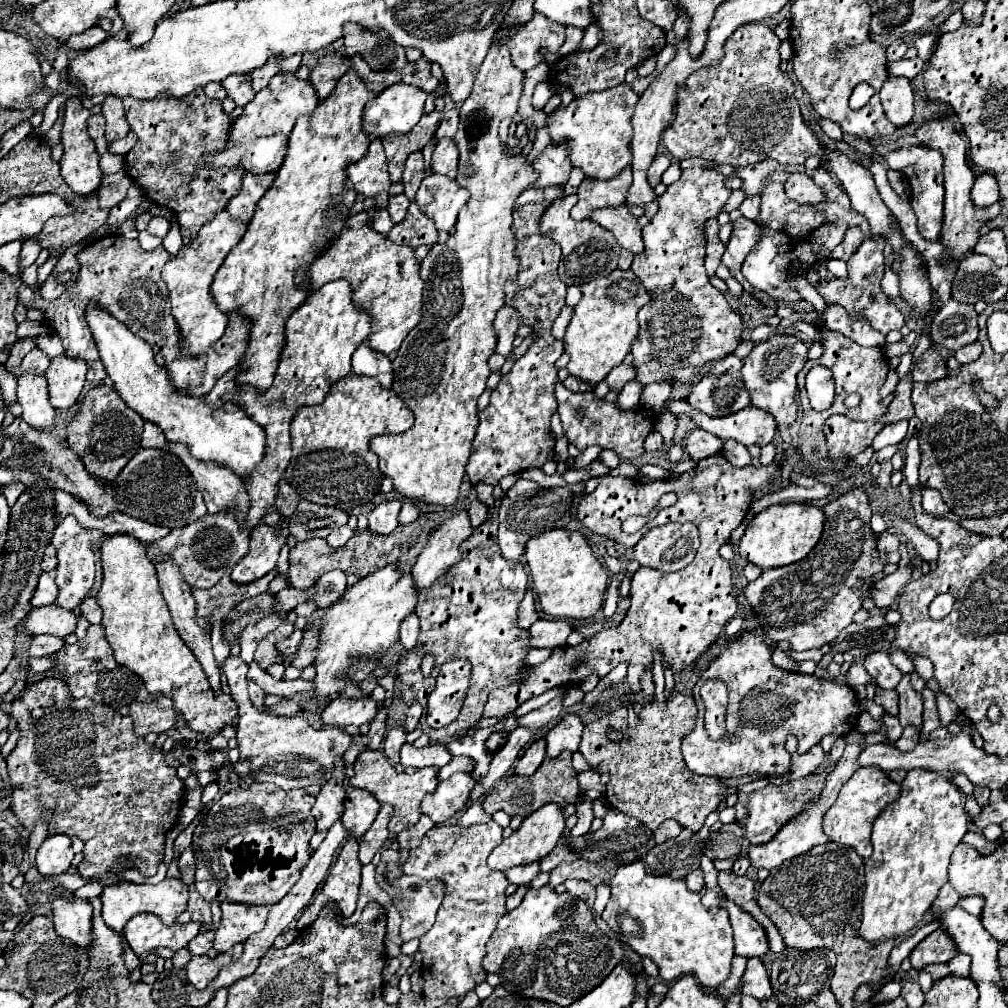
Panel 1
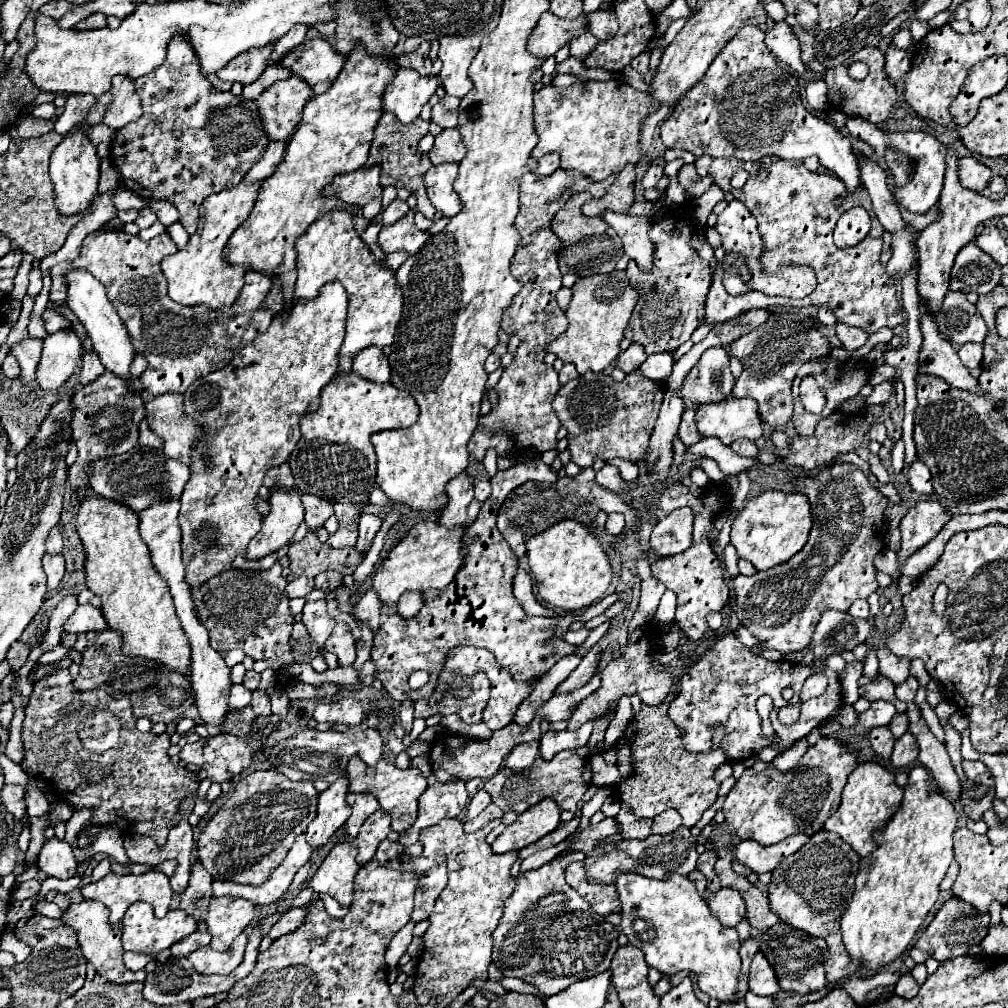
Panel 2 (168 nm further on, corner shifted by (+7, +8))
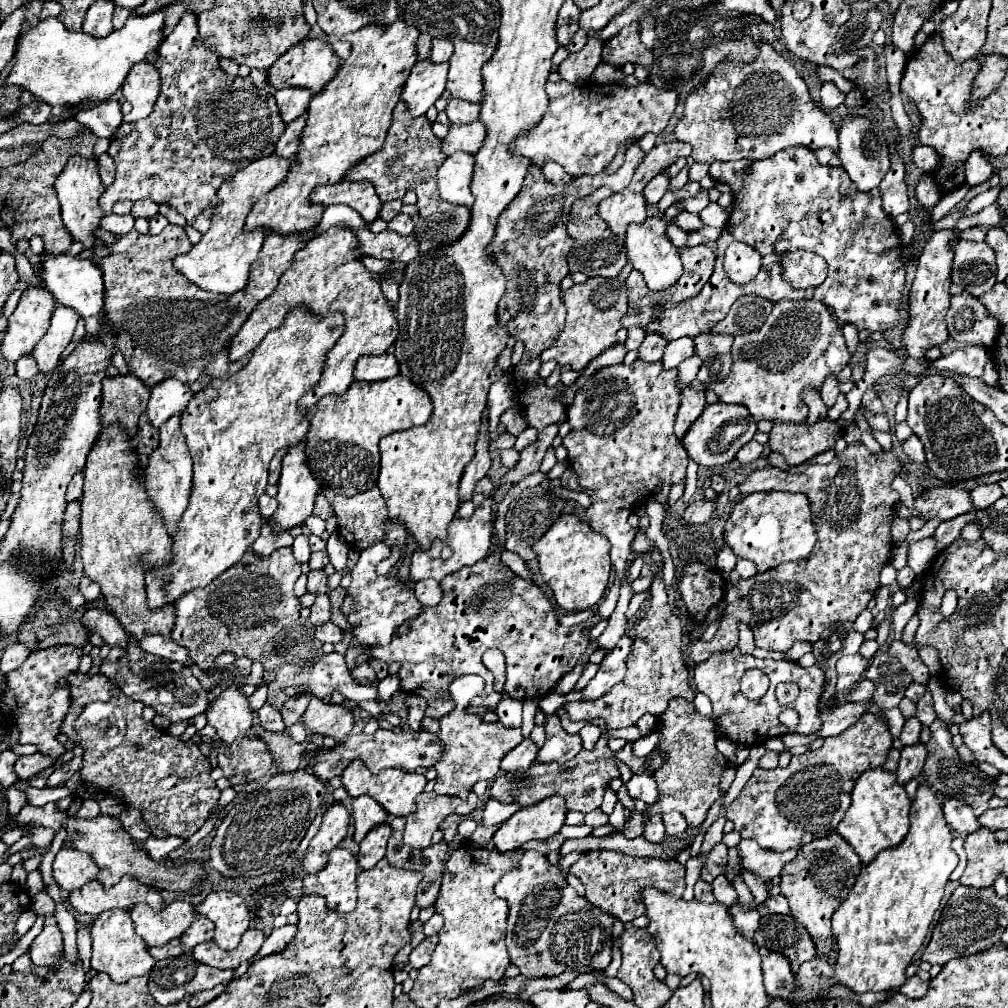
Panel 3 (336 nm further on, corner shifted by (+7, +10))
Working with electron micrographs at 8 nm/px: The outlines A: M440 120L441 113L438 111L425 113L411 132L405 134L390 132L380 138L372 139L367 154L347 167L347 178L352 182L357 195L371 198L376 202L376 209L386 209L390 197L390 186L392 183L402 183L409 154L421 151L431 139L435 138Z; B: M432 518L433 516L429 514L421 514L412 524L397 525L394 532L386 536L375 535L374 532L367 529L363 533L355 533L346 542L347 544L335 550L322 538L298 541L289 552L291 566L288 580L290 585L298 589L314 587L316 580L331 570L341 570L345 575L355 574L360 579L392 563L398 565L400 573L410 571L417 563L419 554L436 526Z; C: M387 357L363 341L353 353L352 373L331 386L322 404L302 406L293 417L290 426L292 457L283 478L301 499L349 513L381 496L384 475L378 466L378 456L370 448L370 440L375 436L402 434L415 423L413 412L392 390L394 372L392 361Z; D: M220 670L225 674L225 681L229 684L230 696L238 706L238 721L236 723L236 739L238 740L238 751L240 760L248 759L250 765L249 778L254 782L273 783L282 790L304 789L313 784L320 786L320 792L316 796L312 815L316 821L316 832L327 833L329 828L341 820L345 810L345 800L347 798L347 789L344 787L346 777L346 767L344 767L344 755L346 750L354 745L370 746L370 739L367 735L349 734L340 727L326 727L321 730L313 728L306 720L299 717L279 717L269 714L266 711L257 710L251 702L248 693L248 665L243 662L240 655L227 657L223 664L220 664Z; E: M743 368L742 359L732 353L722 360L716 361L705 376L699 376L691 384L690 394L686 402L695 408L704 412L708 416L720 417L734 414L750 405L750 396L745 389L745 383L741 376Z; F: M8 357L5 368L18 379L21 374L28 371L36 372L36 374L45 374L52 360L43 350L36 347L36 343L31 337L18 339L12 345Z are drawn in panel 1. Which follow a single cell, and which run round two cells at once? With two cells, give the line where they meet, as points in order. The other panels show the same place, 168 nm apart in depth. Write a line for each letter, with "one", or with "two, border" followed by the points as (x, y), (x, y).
A: two, border (380, 138), (387, 161), (389, 178), (392, 182)
B: one
C: two, border (352, 373), (373, 377), (383, 387), (391, 389)
D: two, border (343, 759), (339, 758), (336, 761), (331, 776), (321, 787)
E: one
F: two, border (35, 346), (20, 361), (19, 366), (10, 371)

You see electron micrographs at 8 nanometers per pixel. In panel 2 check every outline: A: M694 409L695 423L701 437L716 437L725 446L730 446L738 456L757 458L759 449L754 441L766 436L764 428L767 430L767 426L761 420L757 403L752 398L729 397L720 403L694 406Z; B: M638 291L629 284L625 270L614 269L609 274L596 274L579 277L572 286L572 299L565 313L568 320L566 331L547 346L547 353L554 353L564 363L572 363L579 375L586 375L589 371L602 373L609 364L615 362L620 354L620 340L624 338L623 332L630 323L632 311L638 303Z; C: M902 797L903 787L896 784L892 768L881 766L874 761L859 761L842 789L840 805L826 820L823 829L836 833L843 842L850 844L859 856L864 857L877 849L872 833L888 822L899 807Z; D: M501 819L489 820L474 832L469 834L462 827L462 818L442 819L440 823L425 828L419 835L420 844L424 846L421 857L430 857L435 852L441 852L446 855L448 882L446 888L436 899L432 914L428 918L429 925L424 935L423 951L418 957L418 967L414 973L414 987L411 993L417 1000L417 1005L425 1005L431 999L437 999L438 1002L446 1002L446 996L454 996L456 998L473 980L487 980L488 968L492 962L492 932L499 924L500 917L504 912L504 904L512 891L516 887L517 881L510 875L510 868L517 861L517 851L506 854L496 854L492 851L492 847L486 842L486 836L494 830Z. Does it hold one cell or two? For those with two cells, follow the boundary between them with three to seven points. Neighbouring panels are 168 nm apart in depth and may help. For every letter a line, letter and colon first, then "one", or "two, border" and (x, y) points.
A: two, border (753, 441), (746, 438), (737, 438), (729, 445)
B: one
C: one
D: one

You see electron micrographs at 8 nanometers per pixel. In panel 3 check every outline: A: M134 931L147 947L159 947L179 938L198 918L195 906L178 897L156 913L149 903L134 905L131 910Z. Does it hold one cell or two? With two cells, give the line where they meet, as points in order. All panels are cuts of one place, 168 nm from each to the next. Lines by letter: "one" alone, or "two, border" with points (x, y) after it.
A: one

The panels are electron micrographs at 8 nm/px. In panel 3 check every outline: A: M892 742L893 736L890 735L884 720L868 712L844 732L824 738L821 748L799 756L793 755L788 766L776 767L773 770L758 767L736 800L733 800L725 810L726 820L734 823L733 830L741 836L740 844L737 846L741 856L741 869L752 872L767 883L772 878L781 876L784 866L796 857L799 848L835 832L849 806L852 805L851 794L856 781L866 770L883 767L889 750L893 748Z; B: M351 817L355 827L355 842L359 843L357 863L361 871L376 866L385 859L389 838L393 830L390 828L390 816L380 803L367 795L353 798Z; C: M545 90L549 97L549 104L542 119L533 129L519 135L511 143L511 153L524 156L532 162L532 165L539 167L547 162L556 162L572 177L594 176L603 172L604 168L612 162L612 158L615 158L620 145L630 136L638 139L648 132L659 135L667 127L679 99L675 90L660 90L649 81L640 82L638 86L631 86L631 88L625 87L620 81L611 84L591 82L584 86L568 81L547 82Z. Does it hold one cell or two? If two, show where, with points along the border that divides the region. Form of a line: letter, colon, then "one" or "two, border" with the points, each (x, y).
A: two, border (741, 839), (750, 838), (762, 847), (774, 851), (781, 852), (791, 848), (796, 850)
B: two, border (389, 822), (377, 824), (359, 843)
C: one

